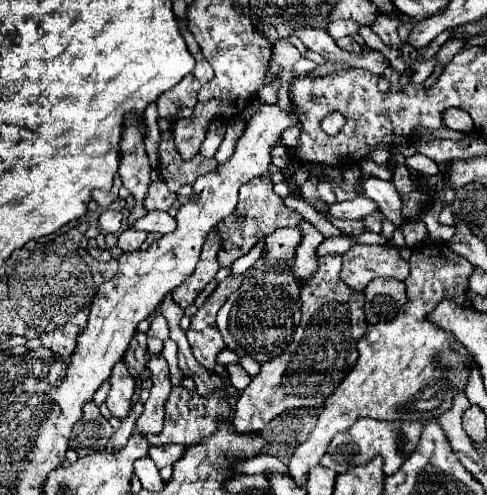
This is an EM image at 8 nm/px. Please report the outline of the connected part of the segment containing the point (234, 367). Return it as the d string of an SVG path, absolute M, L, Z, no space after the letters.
M239 363L225 365L225 373L227 373L231 385L233 385L237 391L243 391L243 389L249 385L249 381L251 381L251 377L245 373L245 369L243 369Z

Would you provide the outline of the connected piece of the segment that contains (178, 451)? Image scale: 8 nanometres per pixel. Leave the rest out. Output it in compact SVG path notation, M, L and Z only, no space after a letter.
M159 445L159 447L151 447L149 449L149 457L157 463L157 467L165 467L165 465L173 465L181 455L185 453L185 447L181 445Z

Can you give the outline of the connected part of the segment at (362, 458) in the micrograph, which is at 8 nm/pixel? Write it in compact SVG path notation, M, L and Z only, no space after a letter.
M359 419L349 431L337 435L333 439L333 443L329 445L329 451L323 455L321 465L329 467L337 473L343 473L343 467L355 467L355 465L363 465L369 463L369 459L373 459L375 455L383 457L383 475L393 475L403 463L405 459L415 451L417 443L421 437L421 423L409 423L409 421L373 421L373 419Z

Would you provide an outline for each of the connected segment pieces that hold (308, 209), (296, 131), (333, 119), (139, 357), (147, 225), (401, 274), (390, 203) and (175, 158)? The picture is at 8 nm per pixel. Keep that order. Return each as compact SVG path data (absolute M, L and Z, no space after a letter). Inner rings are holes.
M295 196L283 198L285 206L297 211L305 220L311 223L325 238L341 236L342 233L320 213L315 211L310 204ZM294 199L294 200L291 200Z
M301 123L287 128L282 134L282 143L289 148L295 148L298 144L299 135L301 133Z
M333 111L333 113L329 113L325 119L323 119L323 129L329 133L329 135L335 135L335 131L339 131L341 127L343 127L343 115L339 113L339 111Z
M137 333L129 345L129 349L125 351L123 363L127 365L129 373L137 379L139 373L145 369L147 365L147 335L145 333Z
M153 211L153 213L147 213L145 217L137 219L131 227L139 229L139 231L147 231L147 233L167 235L175 229L175 219L165 211Z
M353 243L351 249L343 253L341 281L355 291L363 291L375 277L395 277L405 281L407 275L407 261L401 259L395 247Z
M363 177L361 181L363 195L379 203L379 211L395 225L392 241L398 247L405 246L405 238L401 227L403 227L403 217L401 217L401 197L397 195L397 189L393 183L377 179L377 177Z
M171 131L163 133L161 145L159 145L159 169L161 177L167 183L171 191L177 191L183 185L191 185L199 175L209 173L217 167L215 159L207 159L203 155L195 155L193 161L183 161L181 155L177 155L175 145L173 145L173 135Z

